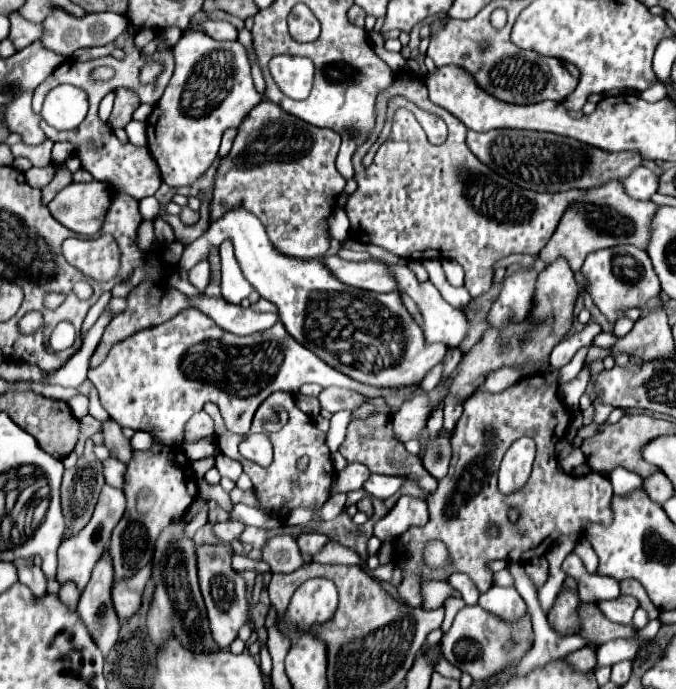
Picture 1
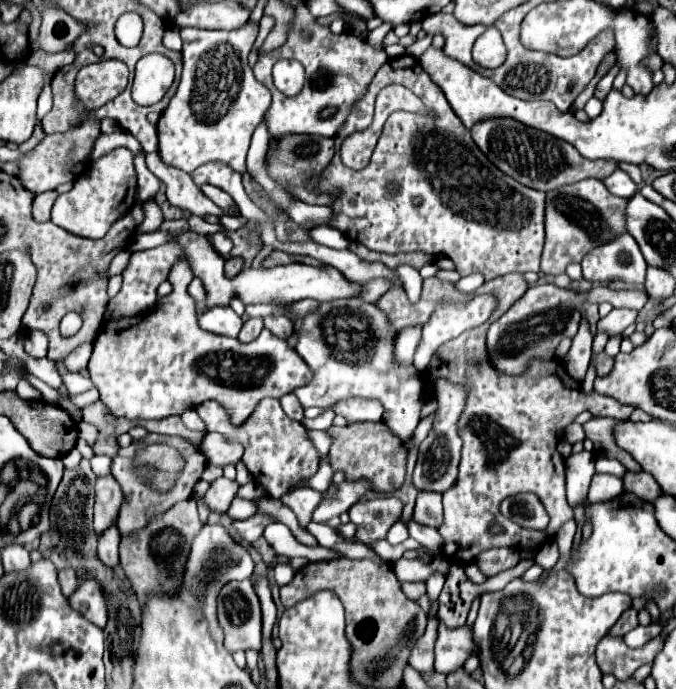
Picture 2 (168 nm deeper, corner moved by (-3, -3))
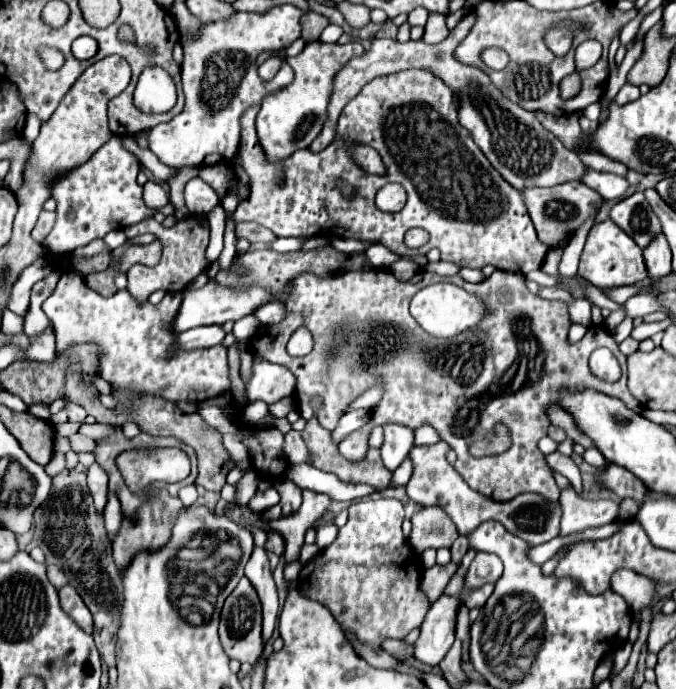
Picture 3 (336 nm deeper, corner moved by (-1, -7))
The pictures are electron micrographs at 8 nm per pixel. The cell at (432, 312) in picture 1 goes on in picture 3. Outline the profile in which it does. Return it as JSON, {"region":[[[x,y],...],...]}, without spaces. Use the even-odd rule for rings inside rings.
{"region":[[[440,282],[440,284],[432,284],[428,288],[422,288],[412,298],[412,316],[434,338],[454,338],[470,328],[476,328],[486,315],[486,306],[478,296],[468,294],[464,288],[458,288],[448,282]]]}

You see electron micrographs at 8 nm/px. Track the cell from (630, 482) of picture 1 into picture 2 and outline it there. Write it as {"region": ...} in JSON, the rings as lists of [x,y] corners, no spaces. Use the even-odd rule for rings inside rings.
{"region":[[[598,458],[596,460],[596,472],[606,472],[606,474],[614,474],[618,478],[622,478],[622,474],[626,472],[626,468],[612,458]]]}

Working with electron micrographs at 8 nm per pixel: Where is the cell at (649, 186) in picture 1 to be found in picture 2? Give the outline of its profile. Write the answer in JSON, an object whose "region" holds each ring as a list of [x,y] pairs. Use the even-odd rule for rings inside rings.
{"region":[[[614,170],[610,176],[606,176],[604,180],[604,186],[614,194],[614,196],[620,196],[620,198],[632,198],[632,194],[638,192],[638,186],[632,182],[632,178],[622,172],[622,170]]]}

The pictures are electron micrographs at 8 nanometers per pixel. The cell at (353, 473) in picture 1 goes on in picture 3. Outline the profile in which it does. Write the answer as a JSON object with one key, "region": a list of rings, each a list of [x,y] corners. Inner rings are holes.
{"region":[[[278,478],[274,482],[274,486],[280,492],[280,502],[276,506],[272,506],[270,510],[262,512],[260,520],[268,520],[268,518],[274,520],[274,518],[280,518],[280,516],[294,514],[302,504],[302,490],[294,482],[290,482],[288,478]]]}

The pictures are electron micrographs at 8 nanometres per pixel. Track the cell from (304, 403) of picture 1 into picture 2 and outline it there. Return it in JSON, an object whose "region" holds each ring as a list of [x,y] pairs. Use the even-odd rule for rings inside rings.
{"region":[[[294,394],[282,396],[282,398],[280,398],[280,404],[282,404],[282,410],[286,412],[286,416],[288,416],[288,418],[302,422],[302,418],[304,418],[304,416],[302,416],[302,412],[304,412],[304,408],[300,406],[300,402],[298,402],[298,398],[296,398]]]}

